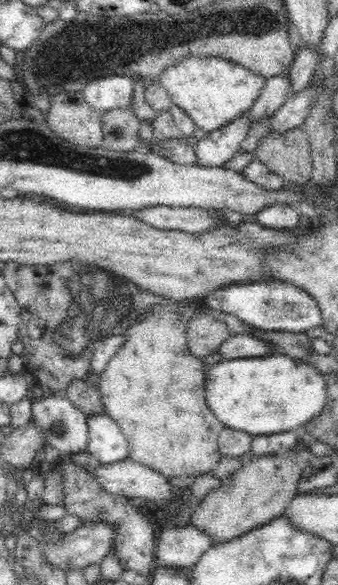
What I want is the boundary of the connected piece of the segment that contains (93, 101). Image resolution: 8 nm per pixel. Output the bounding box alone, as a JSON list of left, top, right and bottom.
[85,75,133,113]

